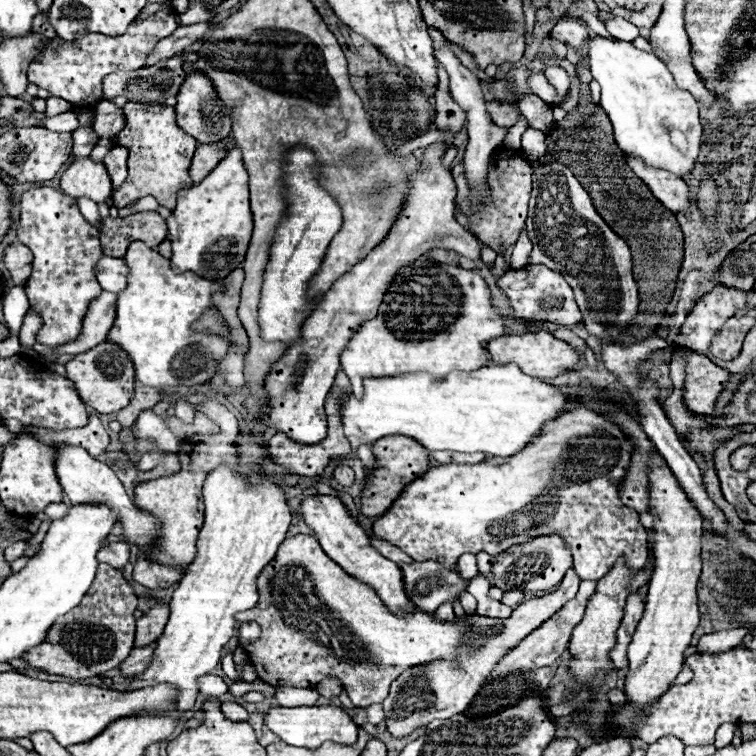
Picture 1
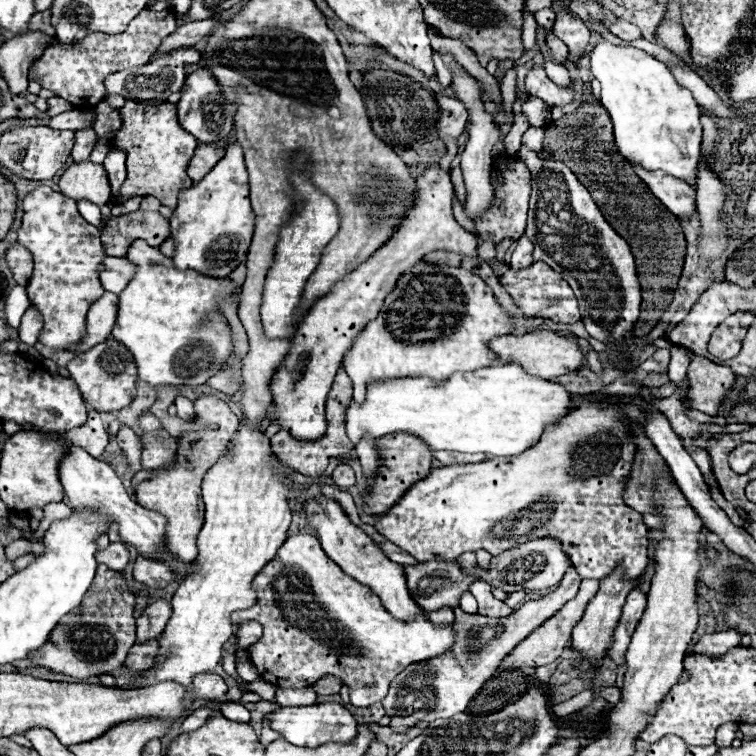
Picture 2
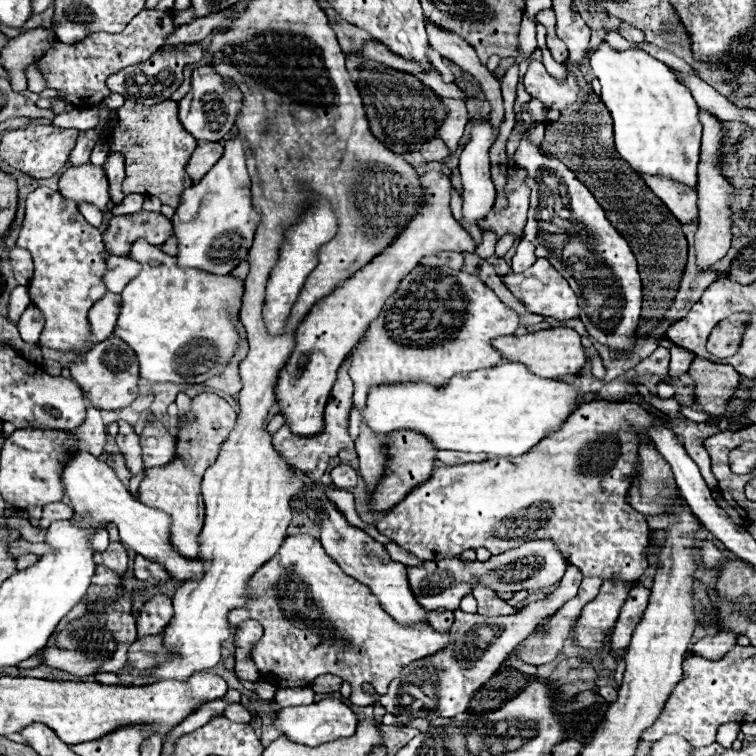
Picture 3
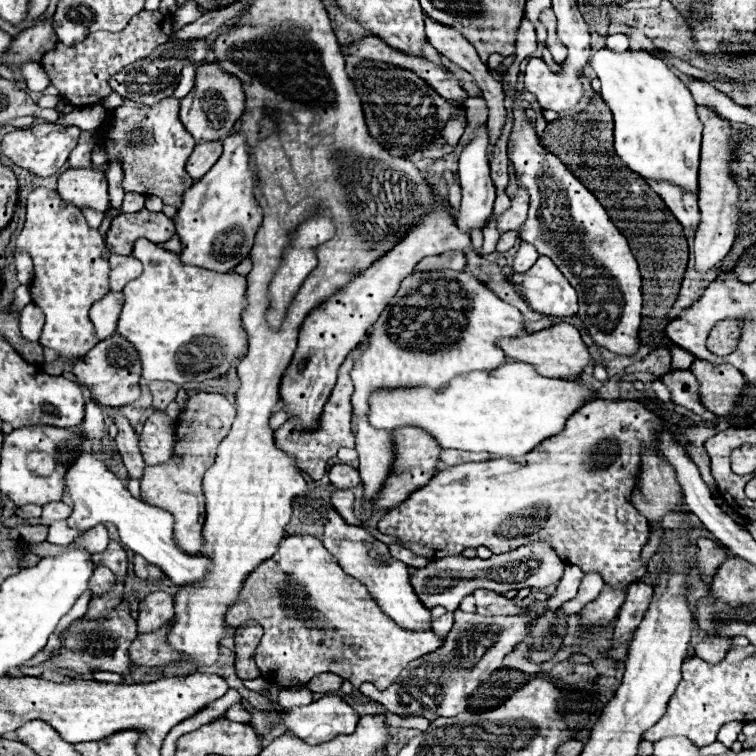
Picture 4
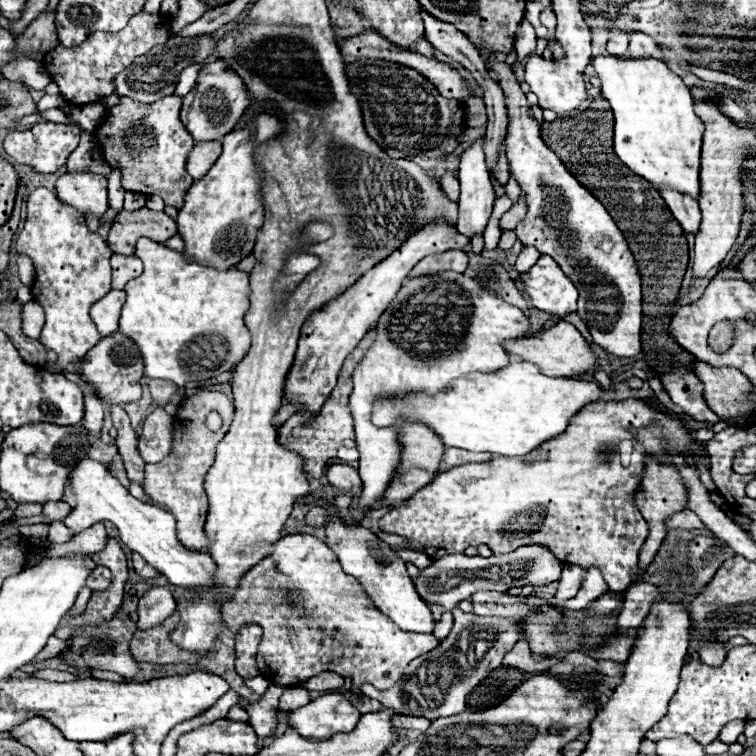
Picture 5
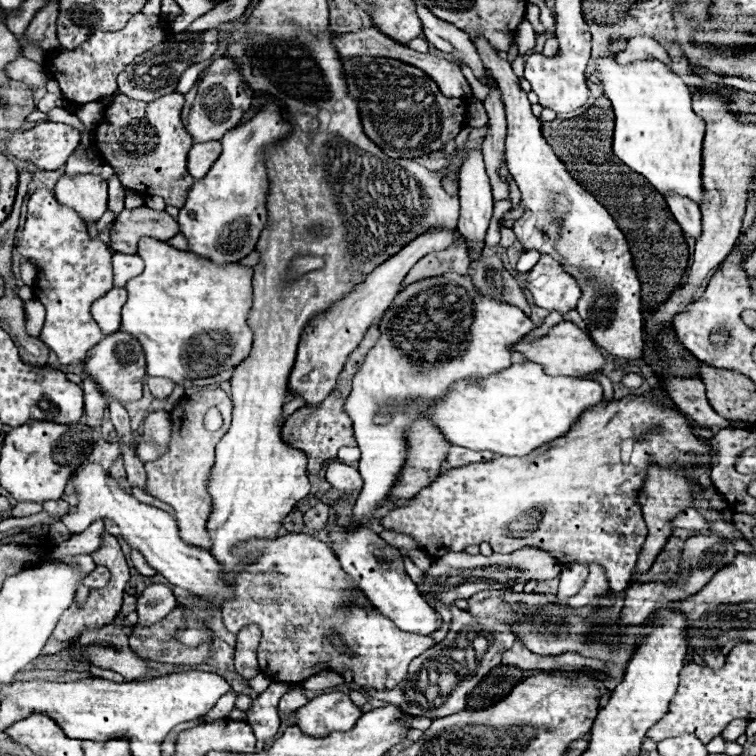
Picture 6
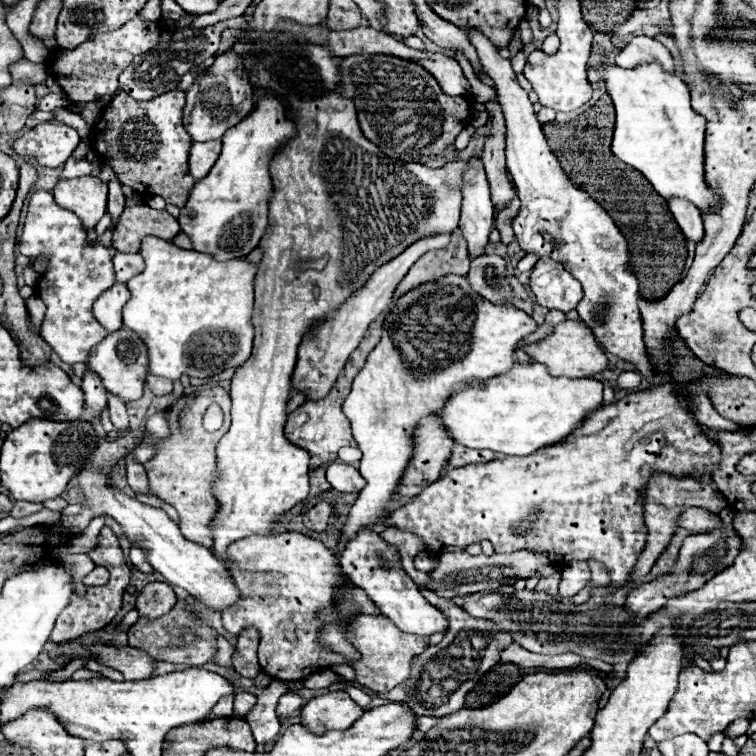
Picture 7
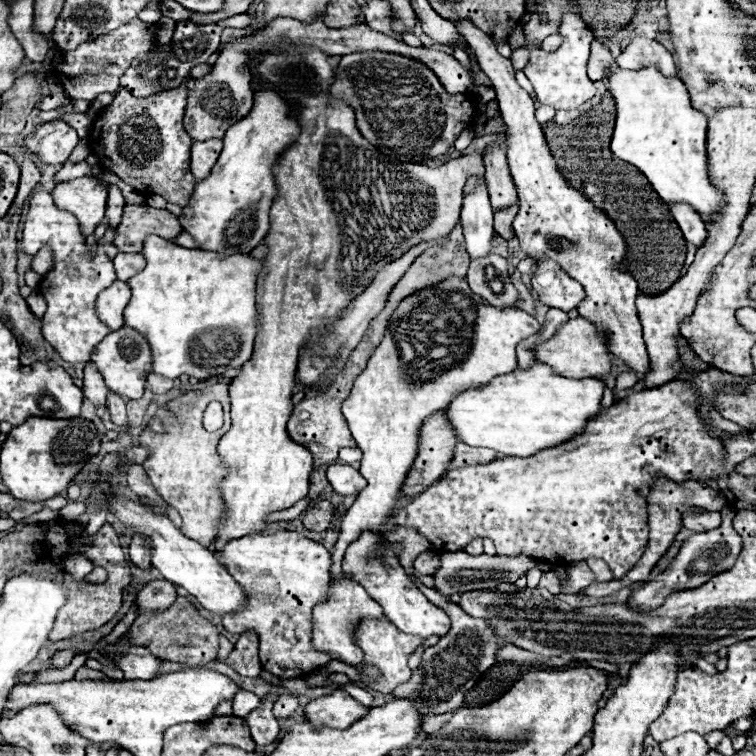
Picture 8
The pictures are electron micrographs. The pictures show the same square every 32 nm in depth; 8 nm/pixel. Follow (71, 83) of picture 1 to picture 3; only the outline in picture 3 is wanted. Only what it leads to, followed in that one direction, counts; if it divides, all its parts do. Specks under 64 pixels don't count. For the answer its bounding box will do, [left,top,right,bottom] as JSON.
[36,10,176,108]

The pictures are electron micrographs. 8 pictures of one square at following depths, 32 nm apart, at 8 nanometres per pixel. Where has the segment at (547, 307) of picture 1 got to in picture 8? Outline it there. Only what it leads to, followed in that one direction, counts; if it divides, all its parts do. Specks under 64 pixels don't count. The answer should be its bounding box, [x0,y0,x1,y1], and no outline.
[532,260,584,312]

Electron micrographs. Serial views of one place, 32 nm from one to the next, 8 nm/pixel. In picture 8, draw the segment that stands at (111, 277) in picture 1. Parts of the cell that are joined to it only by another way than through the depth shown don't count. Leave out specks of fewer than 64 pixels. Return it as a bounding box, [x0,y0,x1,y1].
[114,252,146,280]

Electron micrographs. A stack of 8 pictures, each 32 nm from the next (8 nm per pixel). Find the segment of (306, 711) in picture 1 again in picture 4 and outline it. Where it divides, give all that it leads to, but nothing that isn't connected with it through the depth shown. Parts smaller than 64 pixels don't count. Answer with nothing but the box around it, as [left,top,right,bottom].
[280,696,358,744]

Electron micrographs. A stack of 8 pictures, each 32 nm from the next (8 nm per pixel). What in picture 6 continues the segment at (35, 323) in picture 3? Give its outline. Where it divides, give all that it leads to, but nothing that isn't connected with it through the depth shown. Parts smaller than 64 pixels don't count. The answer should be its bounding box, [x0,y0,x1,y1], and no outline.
[24,300,44,338]

